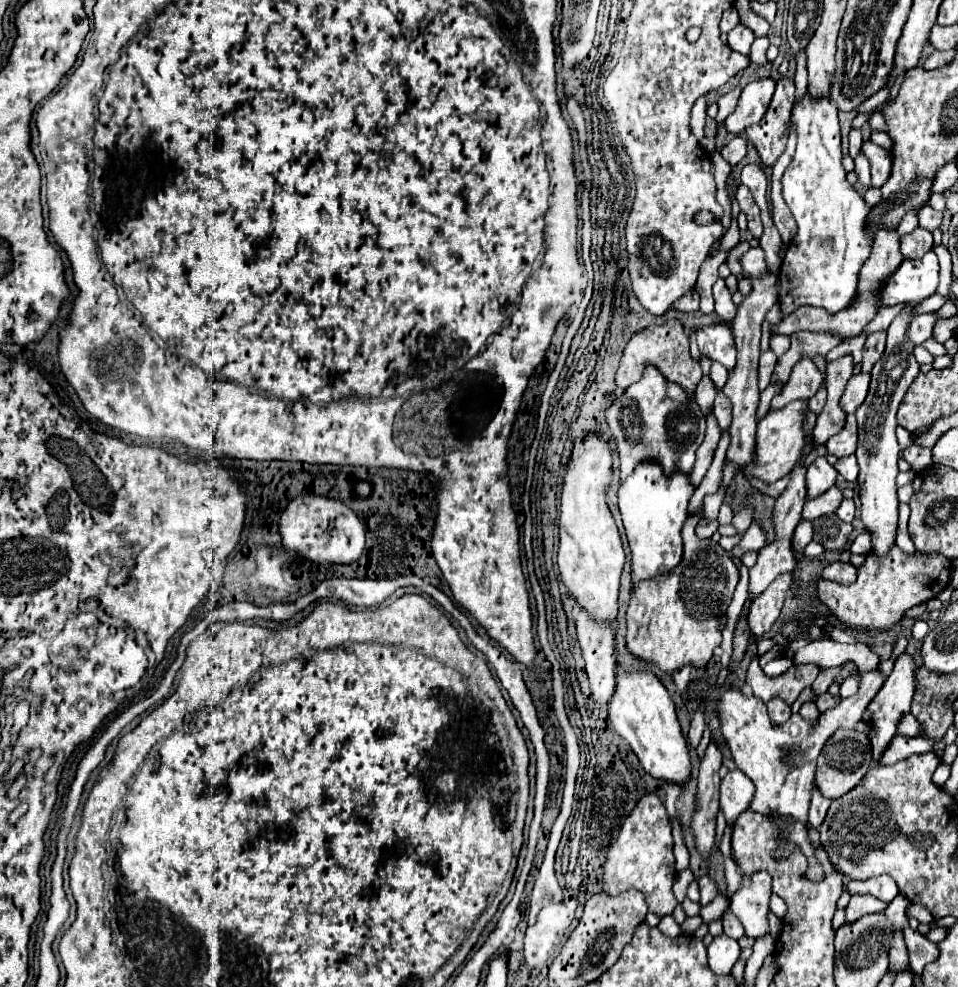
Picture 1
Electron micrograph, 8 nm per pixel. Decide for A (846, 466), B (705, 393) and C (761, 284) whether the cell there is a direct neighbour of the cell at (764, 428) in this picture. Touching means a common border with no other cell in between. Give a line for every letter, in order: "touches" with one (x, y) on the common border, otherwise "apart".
A: apart
B: apart
C: touches (754, 448)

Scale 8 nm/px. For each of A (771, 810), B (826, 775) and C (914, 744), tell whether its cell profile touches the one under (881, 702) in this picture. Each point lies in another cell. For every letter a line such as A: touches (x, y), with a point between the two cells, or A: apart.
A: touches (871, 699)
B: touches (870, 748)
C: touches (886, 748)

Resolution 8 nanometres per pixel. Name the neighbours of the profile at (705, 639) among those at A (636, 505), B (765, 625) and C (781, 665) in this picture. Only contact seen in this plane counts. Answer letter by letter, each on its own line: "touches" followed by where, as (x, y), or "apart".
A: touches (677, 565)
B: apart
C: apart

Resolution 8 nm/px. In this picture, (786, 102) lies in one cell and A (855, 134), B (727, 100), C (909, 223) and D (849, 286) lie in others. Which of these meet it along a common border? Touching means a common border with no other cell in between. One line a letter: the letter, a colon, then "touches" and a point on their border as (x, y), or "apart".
A: apart
B: apart
C: apart
D: touches (791, 113)

